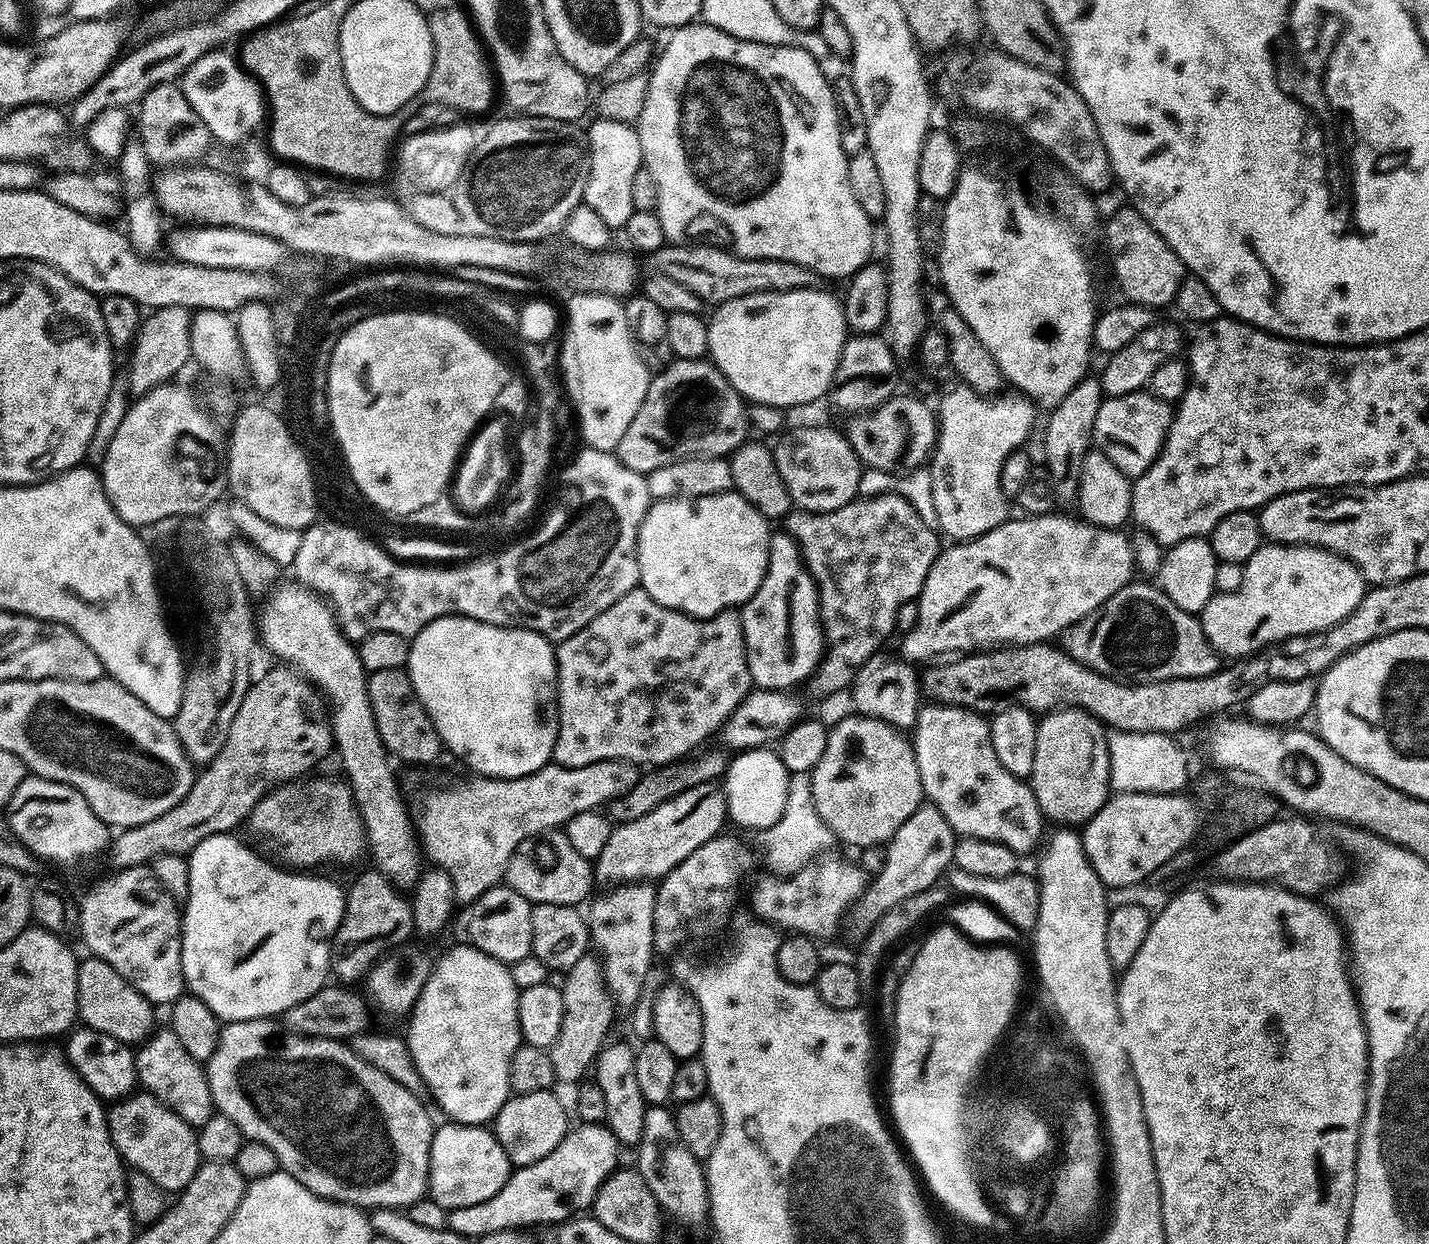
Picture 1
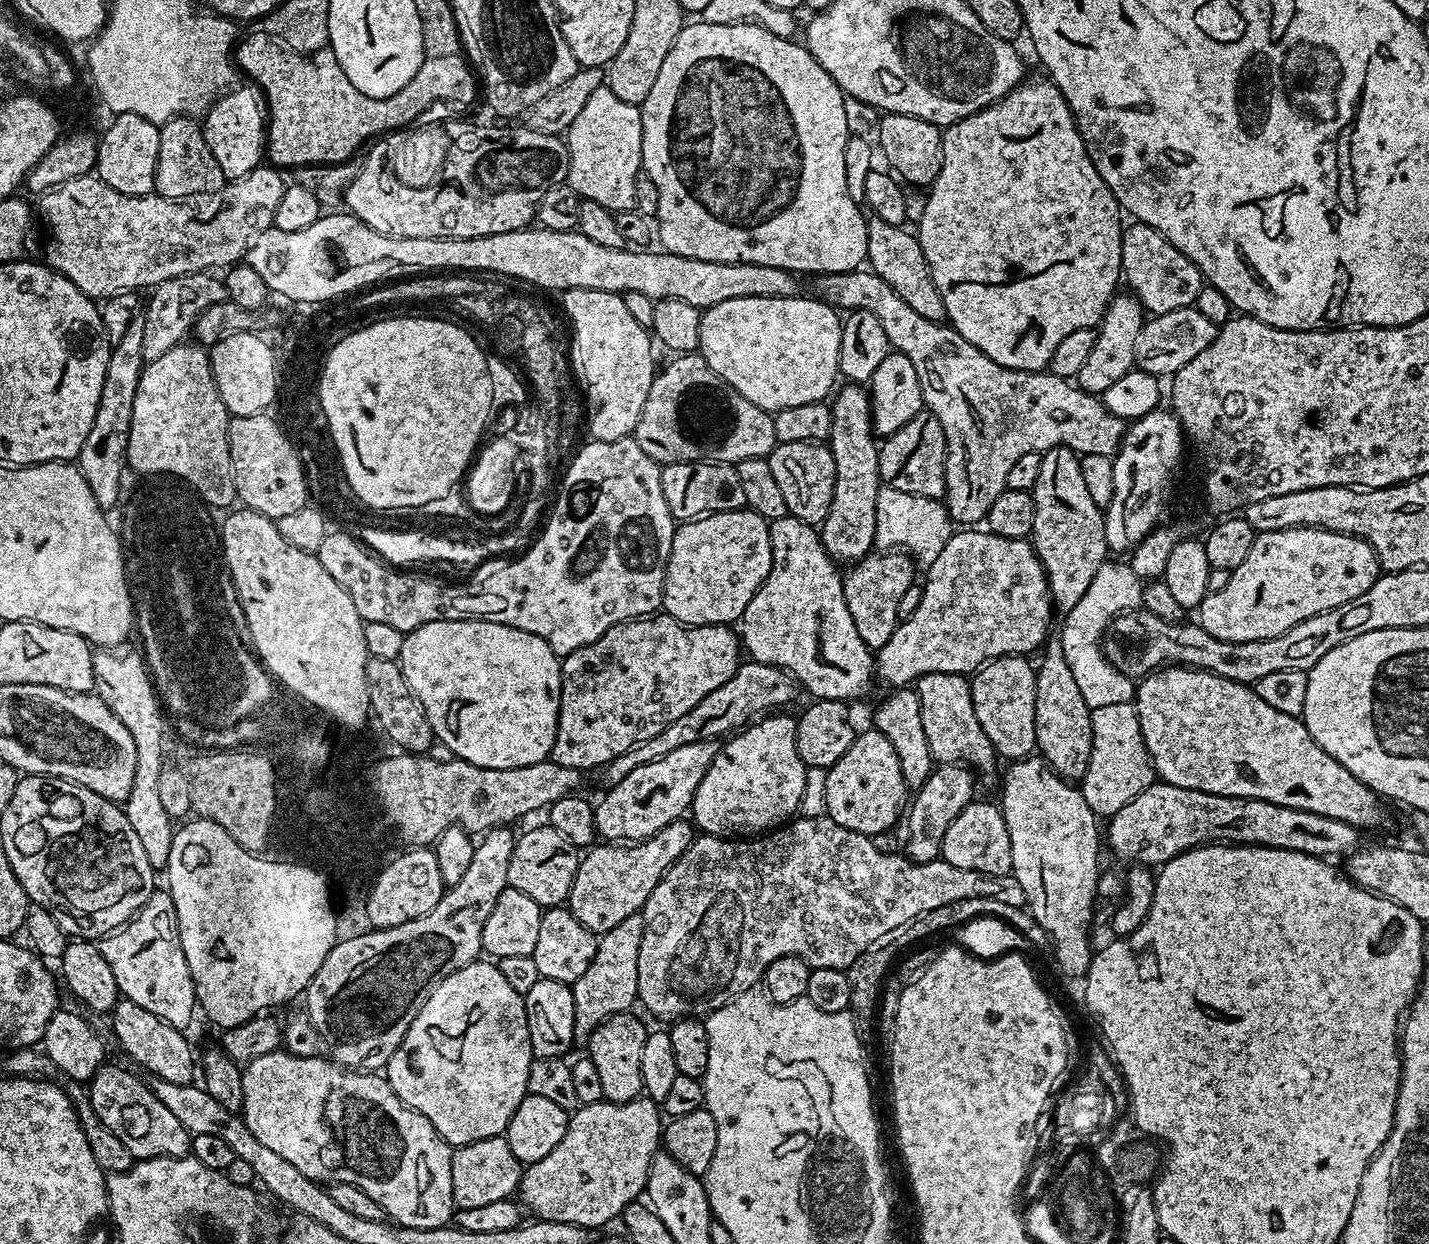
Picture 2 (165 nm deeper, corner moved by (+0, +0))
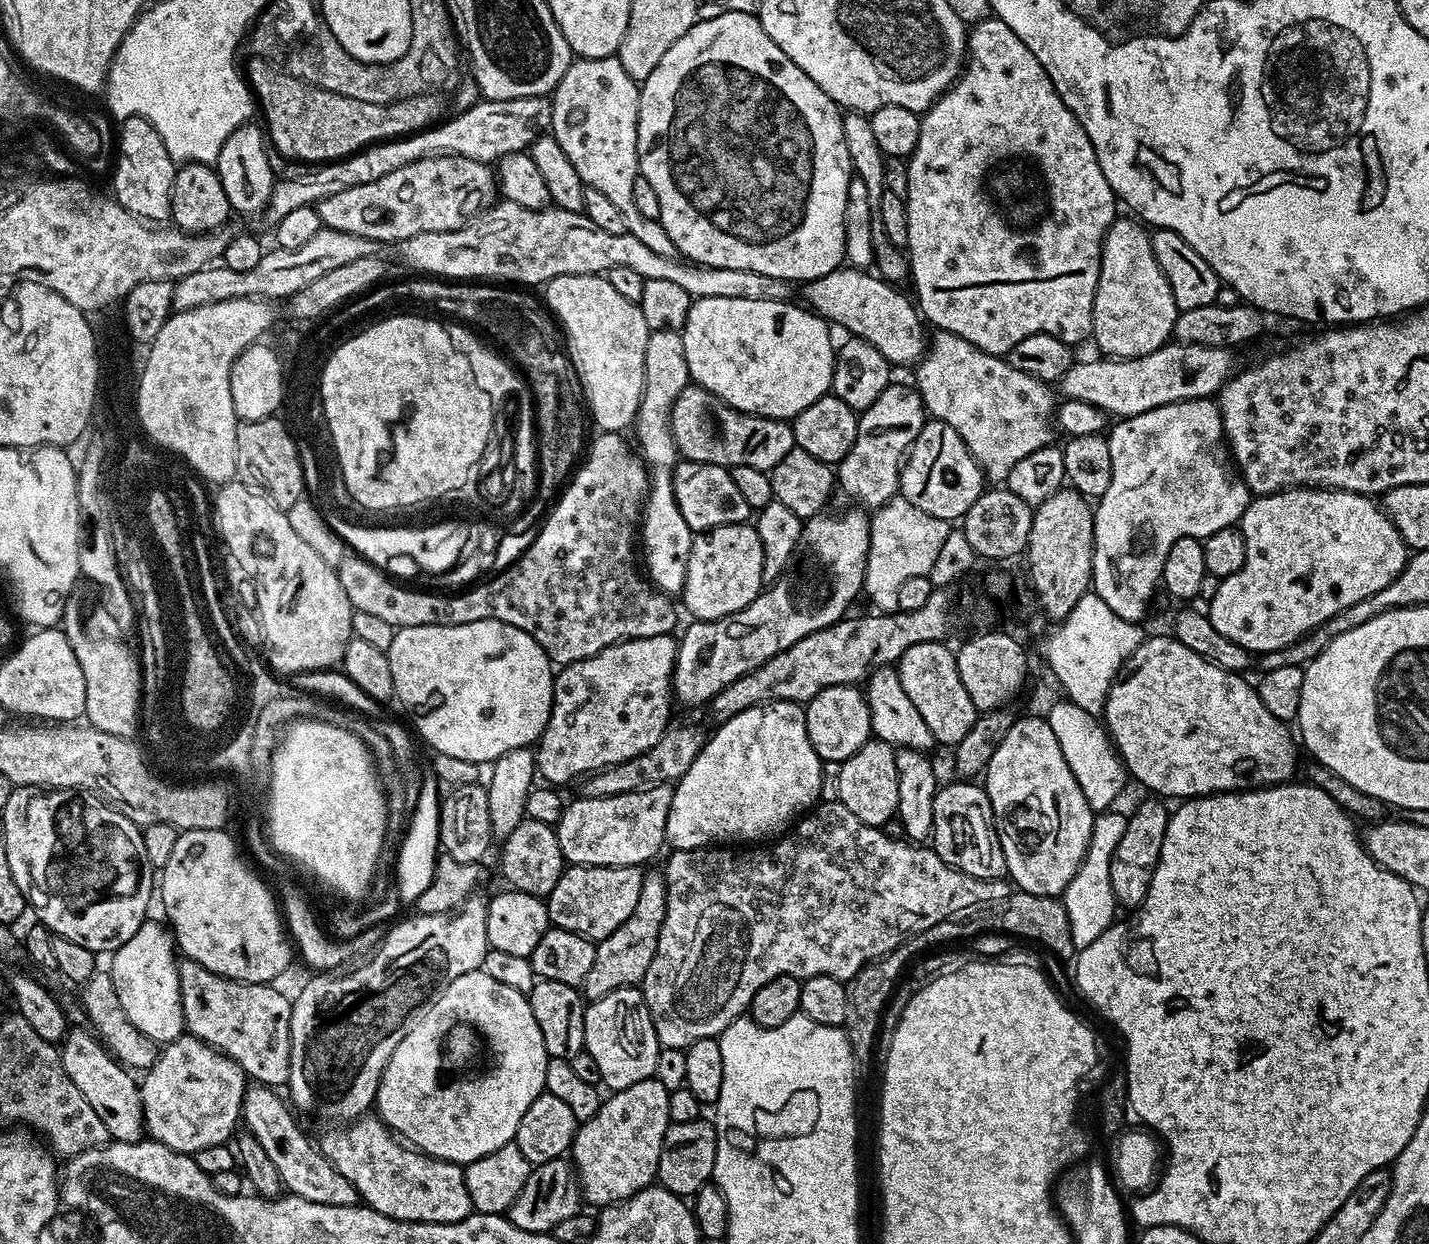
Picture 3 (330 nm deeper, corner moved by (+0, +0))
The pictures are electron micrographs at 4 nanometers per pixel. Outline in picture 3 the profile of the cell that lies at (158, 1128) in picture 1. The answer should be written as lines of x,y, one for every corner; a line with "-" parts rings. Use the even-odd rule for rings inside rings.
76,1026
65,1035
59,1045
62,1066
66,1066
66,1074
70,1074
70,1082
78,1086
78,1090
86,1097
102,1118
109,1137
113,1141
134,1142
145,1135
144,1111
140,1108
140,1086
135,1076
124,1065
116,1061
108,1049
87,1027

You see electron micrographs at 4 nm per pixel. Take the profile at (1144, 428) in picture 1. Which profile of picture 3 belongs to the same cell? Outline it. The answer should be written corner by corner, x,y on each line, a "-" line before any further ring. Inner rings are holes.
937,331
935,335
933,340
931,337
922,359
914,368
914,387
924,401
927,415
958,430
958,438
966,442
970,454
989,481
1007,481
1010,470
1014,470
1015,464
1022,462
1026,454
1034,454
1034,450
1042,450
1053,443
1057,393
1053,385
1030,374
1022,374
1022,370
1014,370
1014,366
1010,366
1003,356
992,356
949,332

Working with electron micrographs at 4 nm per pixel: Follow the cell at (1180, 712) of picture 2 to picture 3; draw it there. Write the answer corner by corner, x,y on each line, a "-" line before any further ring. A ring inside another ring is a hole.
1171,634
1144,639
1110,686
1102,713
1107,733
1131,779
1145,784
1152,791
1149,793
1160,798
1211,796
1214,792
1242,792
1289,783
1296,772
1297,737
1285,721
1266,710
1266,702
1244,679
1241,673
1206,662
1202,654
1194,654

